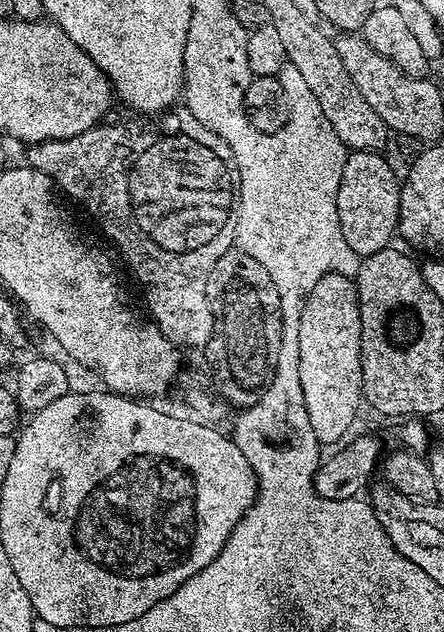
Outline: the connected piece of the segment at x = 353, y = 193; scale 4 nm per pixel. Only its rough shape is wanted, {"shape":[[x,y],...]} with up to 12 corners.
{"shape":[[351,151],[339,225],[361,258],[386,248],[400,178],[381,153]]}

